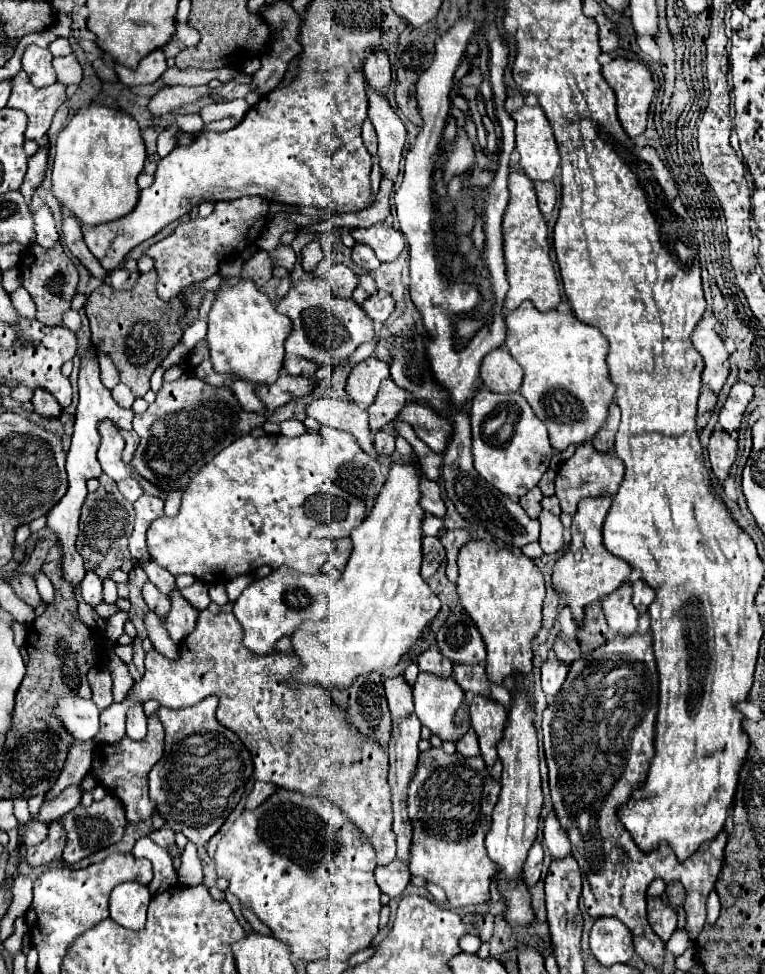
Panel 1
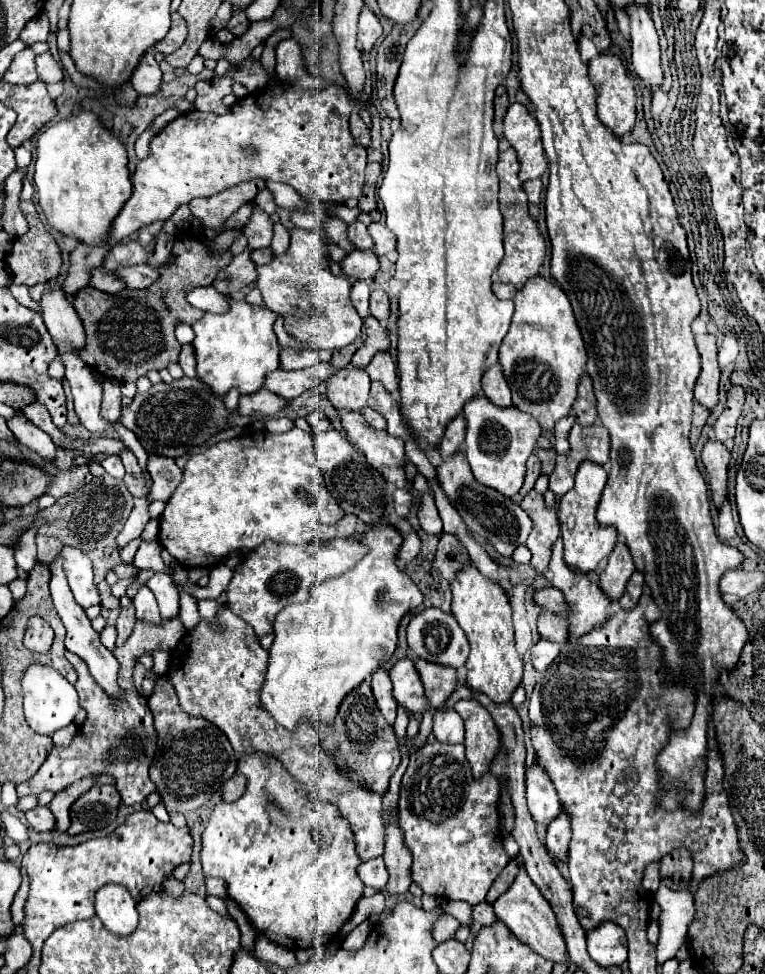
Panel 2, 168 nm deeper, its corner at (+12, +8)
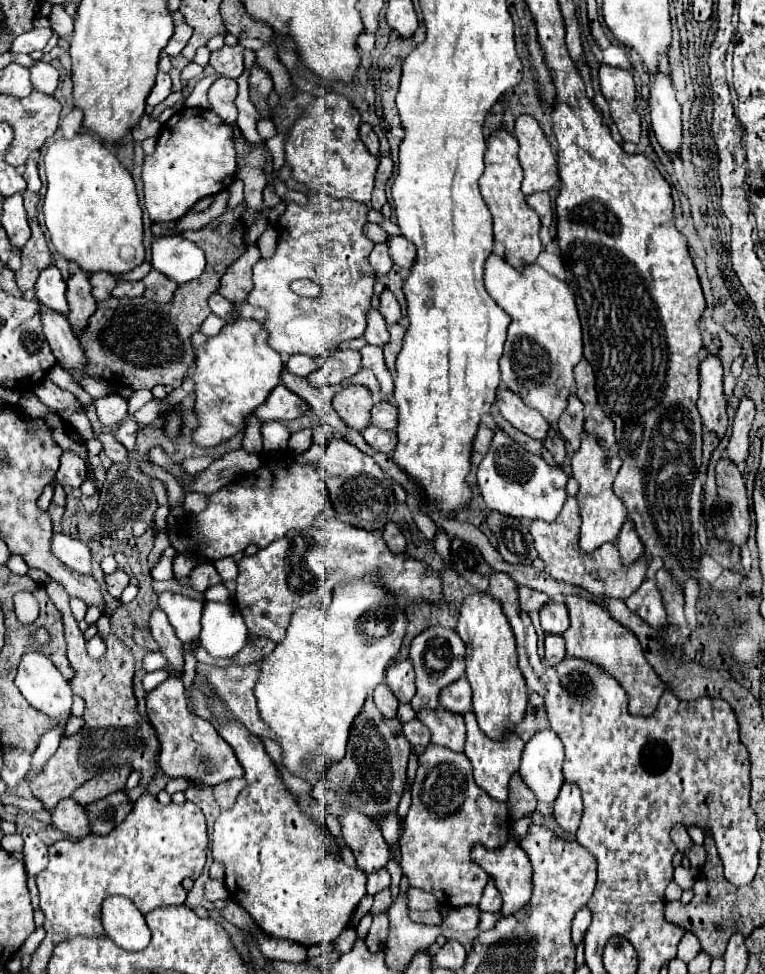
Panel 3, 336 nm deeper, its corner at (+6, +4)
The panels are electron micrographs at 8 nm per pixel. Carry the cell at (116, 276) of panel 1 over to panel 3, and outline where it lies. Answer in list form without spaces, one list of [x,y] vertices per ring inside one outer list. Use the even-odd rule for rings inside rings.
[[[151,270],[141,282],[145,284],[143,296],[155,302],[169,302],[169,298],[173,298],[173,292],[177,288],[175,282],[169,282],[169,278],[165,278],[157,270]]]

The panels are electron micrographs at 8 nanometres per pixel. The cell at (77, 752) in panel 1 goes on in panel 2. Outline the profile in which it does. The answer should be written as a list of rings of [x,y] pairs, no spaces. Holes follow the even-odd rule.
[[[77,724],[65,726],[65,728],[61,728],[61,730],[57,730],[57,732],[53,734],[53,742],[55,742],[55,744],[69,744],[71,738],[75,736],[75,732],[77,732]]]

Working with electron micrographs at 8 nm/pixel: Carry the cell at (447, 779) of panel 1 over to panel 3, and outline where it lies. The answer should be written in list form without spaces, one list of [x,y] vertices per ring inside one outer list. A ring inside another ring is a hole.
[[[429,744],[427,750],[419,756],[419,768],[411,790],[413,802],[401,834],[401,868],[409,880],[409,886],[433,894],[441,906],[477,906],[491,876],[473,860],[471,852],[475,844],[485,844],[487,850],[501,850],[507,844],[505,840],[509,838],[509,810],[505,802],[497,802],[495,798],[489,798],[481,788],[477,788],[473,782],[471,762],[463,752],[453,752],[435,744]]]

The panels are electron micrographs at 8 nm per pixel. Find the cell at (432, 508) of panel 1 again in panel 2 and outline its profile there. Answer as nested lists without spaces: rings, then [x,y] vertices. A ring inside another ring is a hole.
[[[339,410],[343,428],[351,444],[363,452],[371,466],[375,466],[387,482],[397,488],[405,488],[405,470],[403,470],[403,440],[391,436],[387,430],[375,430],[369,426],[361,412]]]

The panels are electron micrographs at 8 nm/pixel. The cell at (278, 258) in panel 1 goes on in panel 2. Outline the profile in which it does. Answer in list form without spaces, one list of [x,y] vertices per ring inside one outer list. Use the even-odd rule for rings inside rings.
[[[255,200],[247,202],[253,208],[251,218],[247,220],[247,224],[243,226],[243,234],[249,240],[249,248],[257,250],[257,248],[267,248],[271,246],[271,238],[273,238],[273,222],[269,220],[269,214],[265,214]]]

